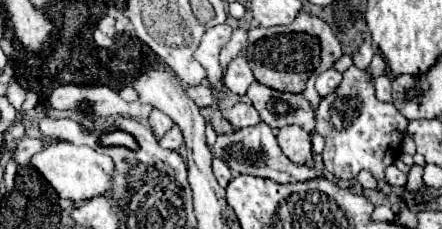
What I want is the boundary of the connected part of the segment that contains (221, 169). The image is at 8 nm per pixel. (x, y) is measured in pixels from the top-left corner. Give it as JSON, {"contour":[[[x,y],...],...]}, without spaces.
{"contour":[[[214,158],[212,168],[214,168],[214,176],[216,176],[218,184],[226,188],[226,186],[228,186],[228,182],[232,180],[232,172],[230,172],[230,168],[226,166],[226,162],[224,162],[224,160],[220,160],[220,158]]]}

